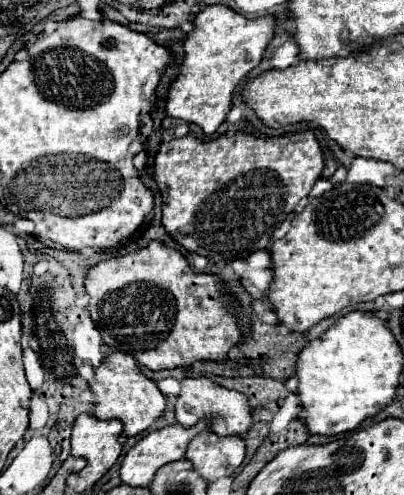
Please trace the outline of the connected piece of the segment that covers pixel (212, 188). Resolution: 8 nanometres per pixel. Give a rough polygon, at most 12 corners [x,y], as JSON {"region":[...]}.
{"region":[[311,130],[163,142],[163,226],[237,260],[321,178]]}

